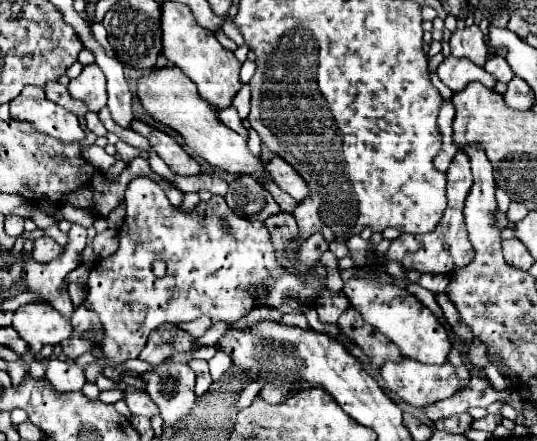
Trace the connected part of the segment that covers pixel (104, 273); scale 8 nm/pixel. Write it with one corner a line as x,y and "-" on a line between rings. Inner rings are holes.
135,177
127,185
125,221
119,229
119,235
119,249
93,265
87,281
87,297
83,301
83,305
93,309
103,323
105,335
99,343
105,355
105,363
135,359
141,353
149,333
163,323
177,325
183,321
193,321
201,315
207,315
213,321
235,323
263,305
279,311
281,315
297,315
307,313
311,307
315,307
317,299
323,295
323,291
327,291
323,281
327,281
329,271
321,263
311,267
303,277
295,277
293,271
277,265
277,253
265,223
247,221
233,215
223,197
201,201
193,209
173,207
159,183
149,177
-
221,219
229,221
233,233
225,233
221,229
-
155,259
161,259
167,265
167,275
161,279
153,275
152,265

